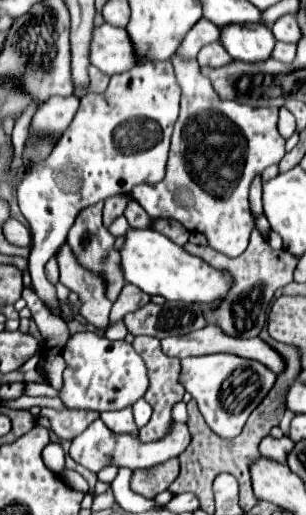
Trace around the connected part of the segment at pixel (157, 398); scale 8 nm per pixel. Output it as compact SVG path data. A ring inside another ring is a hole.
M135 337L133 341L133 349L141 355L141 359L145 361L147 367L147 375L149 375L149 389L145 391L145 401L153 407L153 417L151 421L139 429L139 441L141 443L149 443L149 441L157 441L159 437L165 435L169 423L171 423L171 407L173 403L183 399L183 385L179 383L179 373L181 373L181 361L177 357L169 357L163 353L159 339L155 337Z

